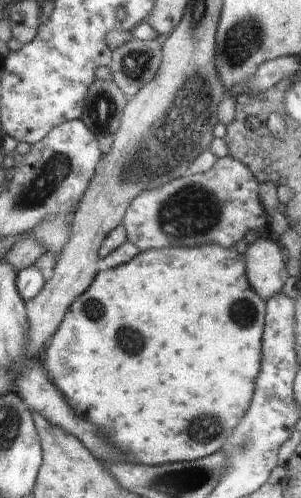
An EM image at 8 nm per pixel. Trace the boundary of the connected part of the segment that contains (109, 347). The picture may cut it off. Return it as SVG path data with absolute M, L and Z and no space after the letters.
M206 244L196 248L162 248L139 251L126 264L111 269L102 268L95 274L88 290L70 305L50 345L43 352L43 366L51 381L65 396L75 415L92 423L98 434L119 448L131 462L143 465L165 465L178 461L195 461L220 450L224 440L232 434L248 410L256 379L261 371L262 335L265 325L266 301L252 290L246 274L245 255L235 246L224 248L218 244Z

